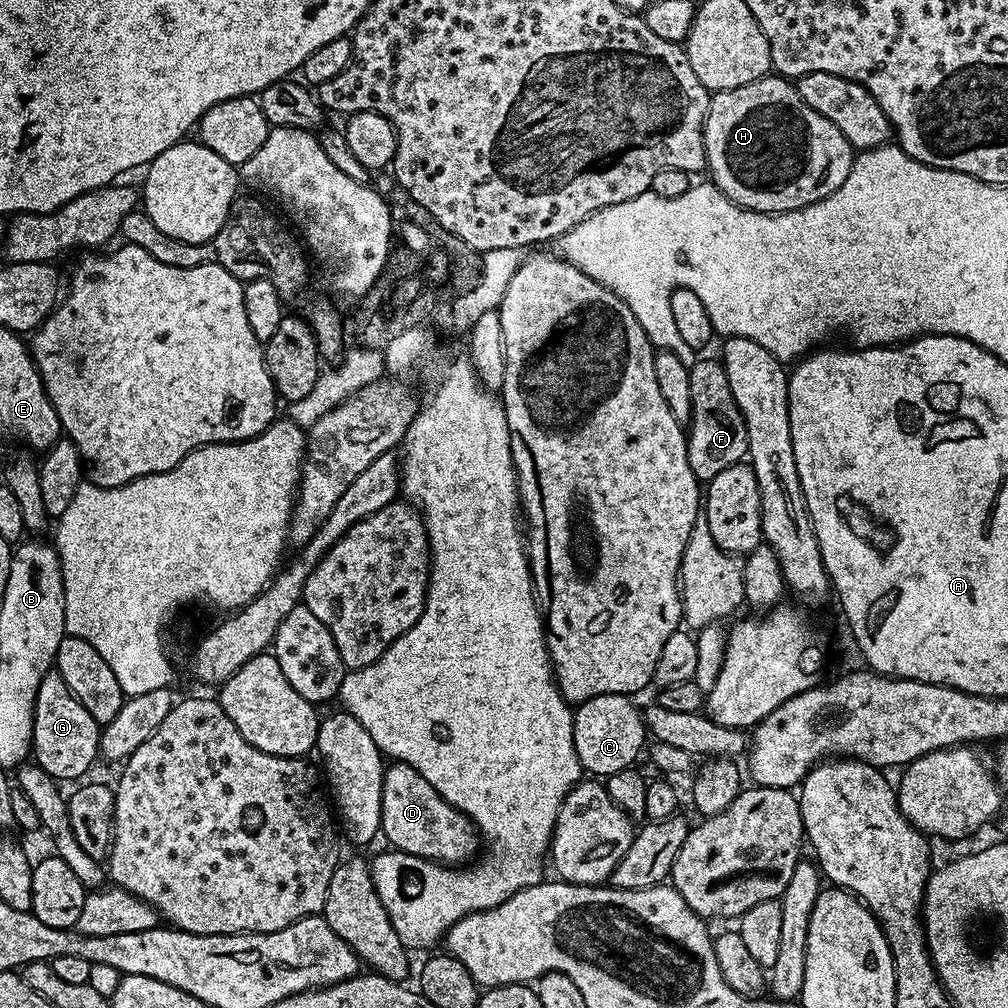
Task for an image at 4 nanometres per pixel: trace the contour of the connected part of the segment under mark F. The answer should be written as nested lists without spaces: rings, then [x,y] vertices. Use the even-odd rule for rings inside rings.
[[[719,359],[693,363],[688,373],[692,403],[692,418],[686,425],[688,461],[697,480],[707,482],[722,474],[726,466],[739,464],[747,457],[746,422],[742,410],[738,410],[738,402],[734,402],[734,394],[730,394],[730,378],[726,378],[726,370]]]

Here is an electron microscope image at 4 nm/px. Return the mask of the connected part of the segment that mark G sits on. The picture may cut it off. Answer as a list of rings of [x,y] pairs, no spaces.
[[[49,670],[40,679],[38,694],[32,711],[32,746],[30,752],[35,763],[39,764],[42,770],[46,770],[46,774],[50,774],[53,780],[57,782],[76,779],[79,781],[84,778],[79,778],[79,776],[86,775],[91,770],[92,763],[98,760],[100,756],[101,731],[101,725],[96,724],[94,718],[90,718],[86,706],[82,706],[82,702],[78,702],[78,698],[74,698],[70,686],[66,686],[66,678],[62,678],[60,672]]]

